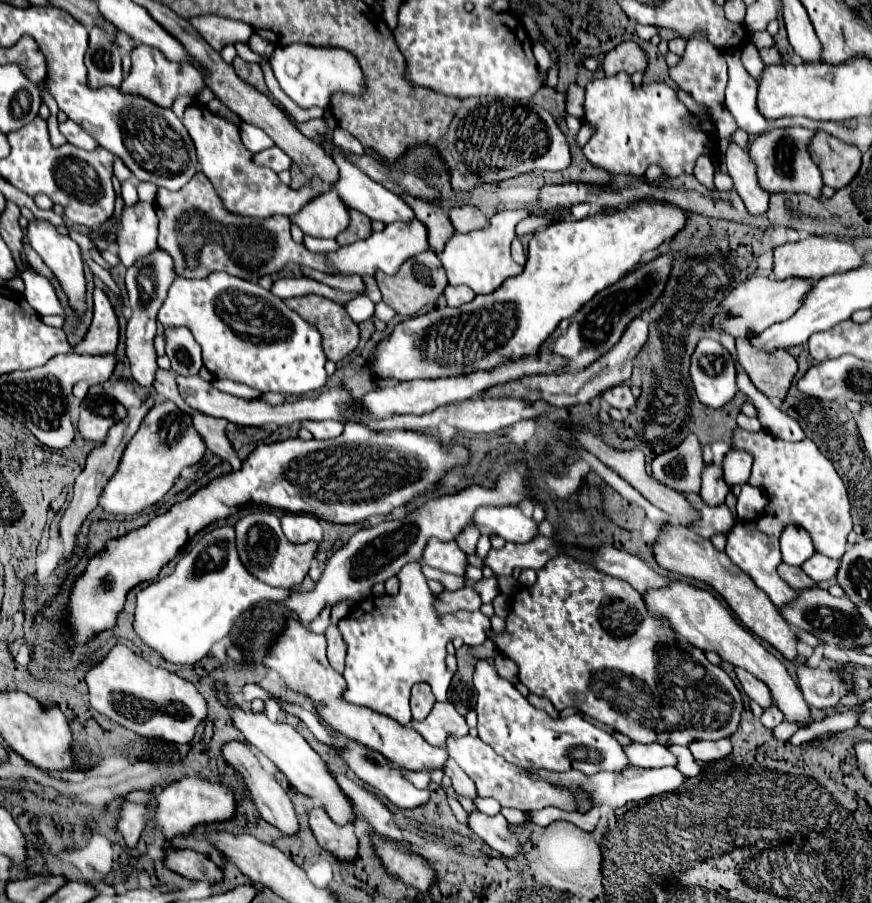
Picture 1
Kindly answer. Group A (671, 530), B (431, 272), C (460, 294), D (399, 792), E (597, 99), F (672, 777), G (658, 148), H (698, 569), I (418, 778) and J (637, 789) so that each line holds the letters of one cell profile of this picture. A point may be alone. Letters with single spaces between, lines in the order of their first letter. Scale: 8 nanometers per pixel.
A H
B
C
D
E G
F J
I

